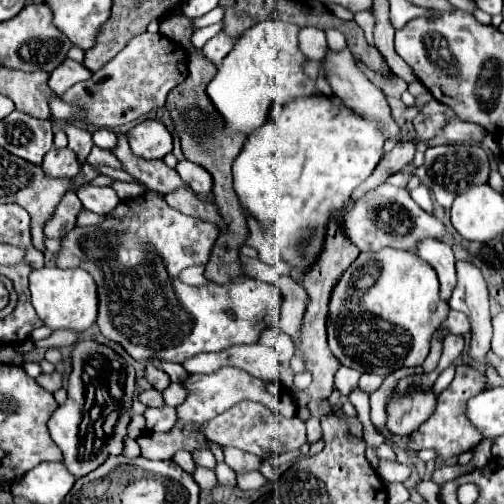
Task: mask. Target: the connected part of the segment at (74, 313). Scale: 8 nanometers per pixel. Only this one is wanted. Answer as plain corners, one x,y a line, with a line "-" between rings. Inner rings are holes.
43,267
31,273
29,277
31,303
39,315
39,319
51,329
71,329
83,333
97,319
97,289
91,275
83,269
59,269
59,267

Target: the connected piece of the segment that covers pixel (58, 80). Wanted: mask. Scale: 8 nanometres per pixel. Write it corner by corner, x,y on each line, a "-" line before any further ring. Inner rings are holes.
65,59
53,73
51,73
51,89
57,93
57,95
63,95
69,87
73,87
75,83
79,81
87,81
91,77
91,71
83,65
83,63
77,63
73,59

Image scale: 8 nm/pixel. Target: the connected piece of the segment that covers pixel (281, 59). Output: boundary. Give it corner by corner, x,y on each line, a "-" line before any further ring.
263,21
237,37
231,53
221,61
217,75
207,87
211,101
229,125
229,131
249,135
267,121
271,105
285,105
289,99
315,95
315,83
301,71
305,61
297,47
299,27
285,21

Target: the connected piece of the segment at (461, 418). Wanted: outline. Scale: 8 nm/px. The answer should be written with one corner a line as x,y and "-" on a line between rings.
459,365
457,371
455,371
455,379
439,395
435,413
419,429
415,429
415,433
411,433
407,437
407,449
411,449
411,451
433,449
437,453
437,461
447,461
451,457
457,457
457,455
461,455
465,451
475,449
479,445
479,441
483,439
483,435
467,419
467,401
471,397
475,397
477,393
485,391
485,389
487,389
487,377
485,377
485,373
481,373
481,371
477,371
477,369
469,367
469,365

